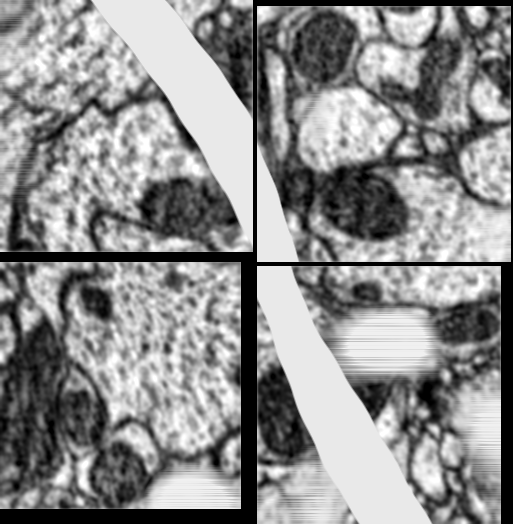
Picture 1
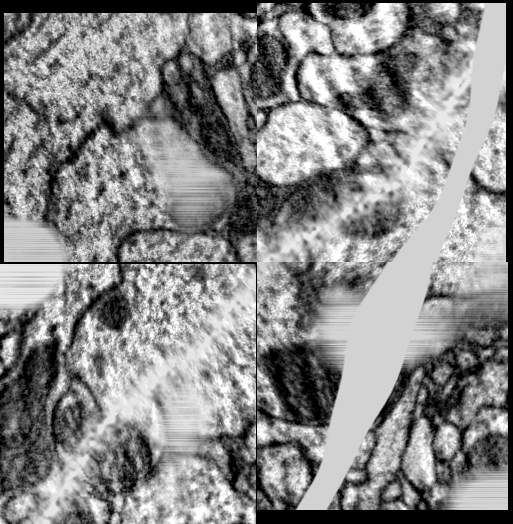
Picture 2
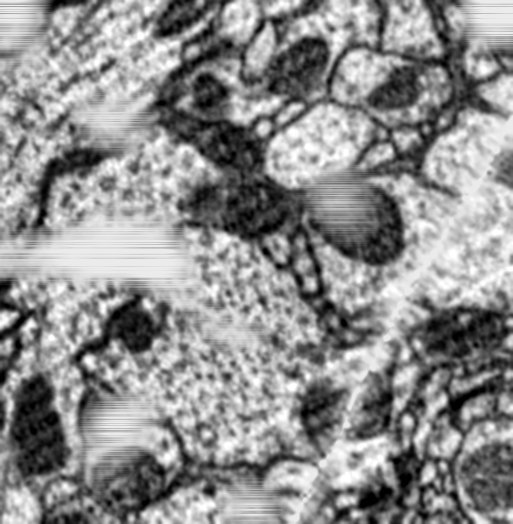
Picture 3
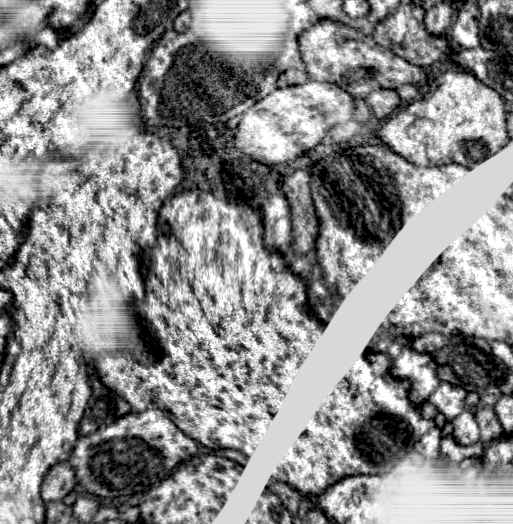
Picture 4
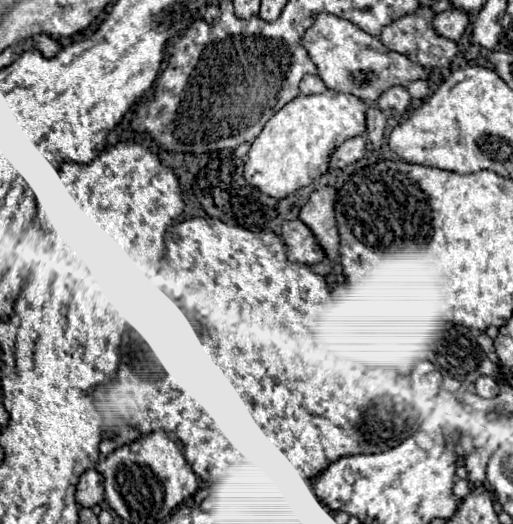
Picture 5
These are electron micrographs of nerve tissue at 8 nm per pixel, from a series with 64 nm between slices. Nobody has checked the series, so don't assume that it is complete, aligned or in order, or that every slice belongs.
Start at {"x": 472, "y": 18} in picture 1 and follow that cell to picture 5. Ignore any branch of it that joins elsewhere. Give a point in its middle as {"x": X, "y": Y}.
{"x": 451, "y": 25}

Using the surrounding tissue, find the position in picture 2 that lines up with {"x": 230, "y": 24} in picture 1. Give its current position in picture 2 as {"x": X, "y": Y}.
{"x": 193, "y": 72}

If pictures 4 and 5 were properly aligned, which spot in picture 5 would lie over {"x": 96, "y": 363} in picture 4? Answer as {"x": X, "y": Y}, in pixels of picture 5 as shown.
{"x": 98, "y": 389}

